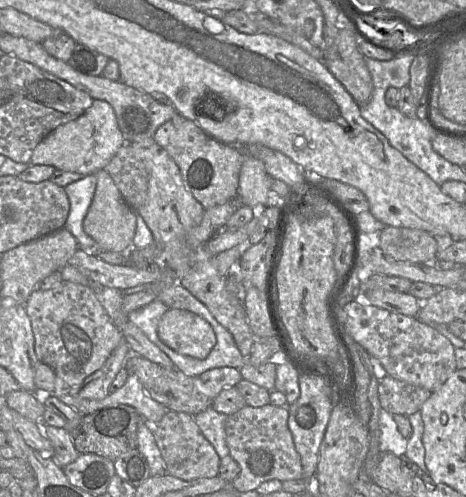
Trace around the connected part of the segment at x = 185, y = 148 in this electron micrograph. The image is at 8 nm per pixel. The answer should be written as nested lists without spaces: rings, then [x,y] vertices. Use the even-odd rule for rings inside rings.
[[[179,113],[158,127],[154,140],[174,160],[186,189],[205,209],[237,197],[240,168],[245,158],[245,153],[237,146],[212,138]]]

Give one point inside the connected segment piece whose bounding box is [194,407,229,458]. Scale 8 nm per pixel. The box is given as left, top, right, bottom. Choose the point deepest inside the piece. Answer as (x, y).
(211, 423)

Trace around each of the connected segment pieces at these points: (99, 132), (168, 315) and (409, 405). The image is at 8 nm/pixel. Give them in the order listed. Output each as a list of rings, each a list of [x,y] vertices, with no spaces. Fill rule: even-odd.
[[[93,99],[92,105],[78,118],[51,131],[34,149],[31,165],[50,165],[58,170],[81,175],[95,174],[109,163],[125,139],[118,127],[113,107],[104,100]]]
[[[168,309],[159,320],[157,333],[172,350],[197,359],[206,358],[216,344],[212,326],[184,309]]]
[[[380,372],[378,393],[382,409],[409,416],[421,410],[432,391]]]

